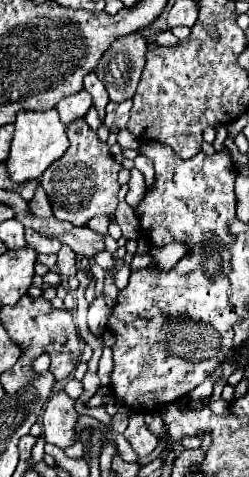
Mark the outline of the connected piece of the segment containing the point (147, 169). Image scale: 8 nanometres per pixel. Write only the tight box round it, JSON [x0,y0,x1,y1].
[133,154,155,188]

